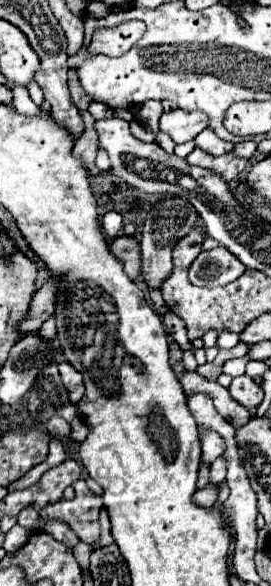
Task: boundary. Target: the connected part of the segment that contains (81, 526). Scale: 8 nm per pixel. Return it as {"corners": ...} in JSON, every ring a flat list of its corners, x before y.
{"corners":[[77,480,73,484,75,498,73,500,59,500,39,512,39,522,35,532,41,532,49,520,65,522,85,544,95,544,99,540,99,512,103,508,101,496,95,496,85,480]]}

